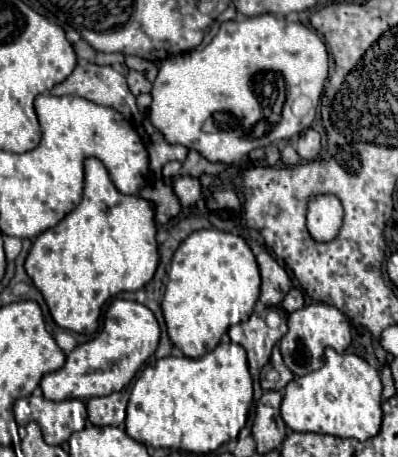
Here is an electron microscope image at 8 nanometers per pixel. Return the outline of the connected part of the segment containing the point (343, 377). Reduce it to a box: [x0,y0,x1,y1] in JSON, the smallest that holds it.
[281,349,381,441]

